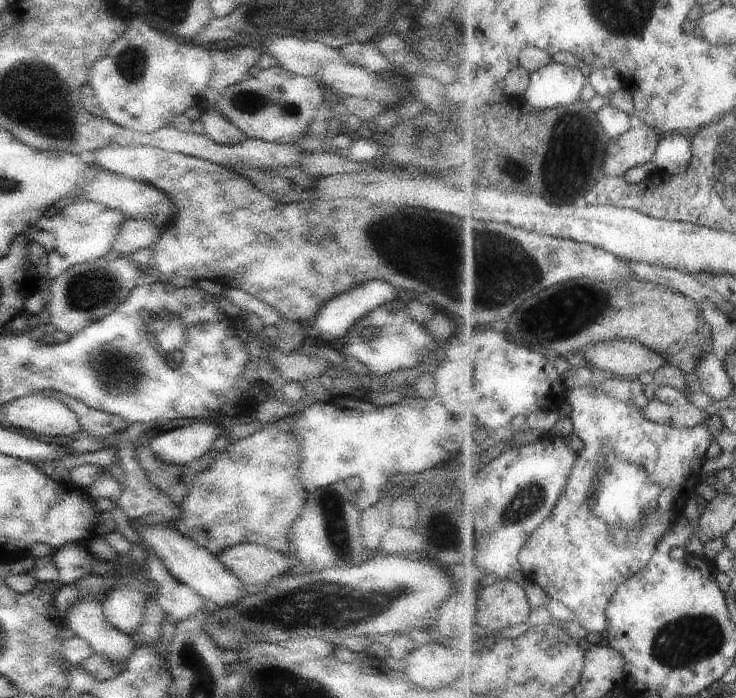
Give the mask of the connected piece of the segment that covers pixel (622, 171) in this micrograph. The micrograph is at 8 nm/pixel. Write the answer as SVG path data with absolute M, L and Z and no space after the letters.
M637 123L616 139L611 139L604 160L606 176L625 176L635 167L653 161L658 146L662 143L662 134L652 126Z

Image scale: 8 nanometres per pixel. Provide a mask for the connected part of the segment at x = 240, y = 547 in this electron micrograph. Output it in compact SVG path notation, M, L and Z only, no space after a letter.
M254 543L236 544L218 554L218 560L246 585L266 585L286 572L293 572L288 558L278 550Z

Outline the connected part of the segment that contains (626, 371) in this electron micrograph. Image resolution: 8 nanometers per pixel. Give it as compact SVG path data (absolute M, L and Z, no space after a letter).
M636 340L607 341L582 351L594 367L614 377L634 379L646 372L655 374L668 365L664 354Z

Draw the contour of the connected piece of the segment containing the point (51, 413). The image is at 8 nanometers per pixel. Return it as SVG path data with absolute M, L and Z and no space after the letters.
M43 393L25 395L7 407L5 422L12 429L31 430L38 436L73 436L76 439L83 435L75 412L64 402Z

